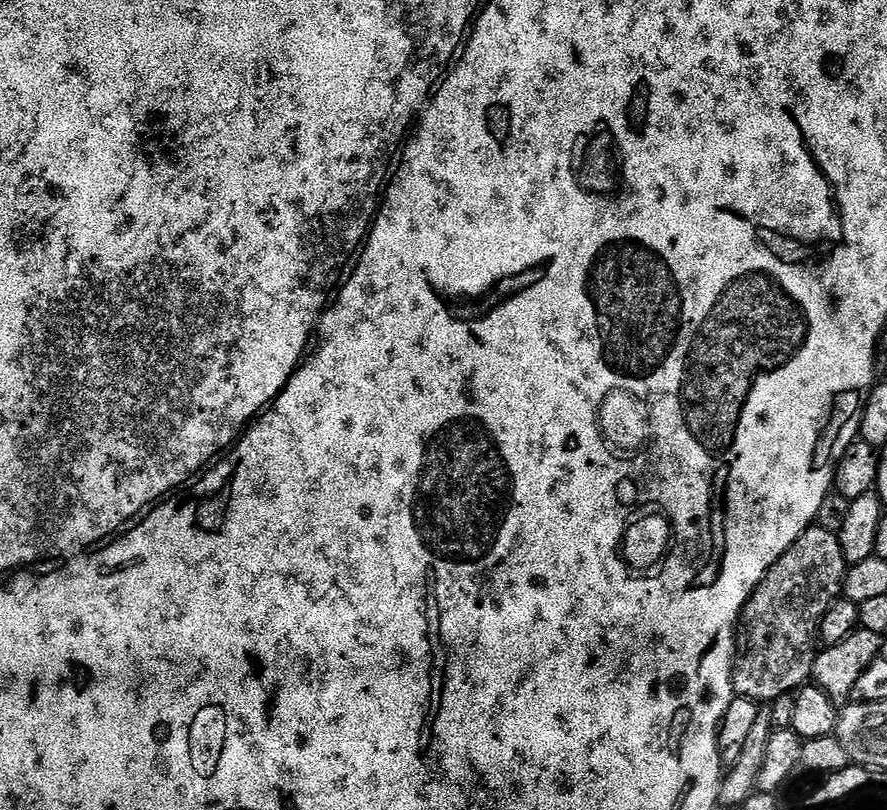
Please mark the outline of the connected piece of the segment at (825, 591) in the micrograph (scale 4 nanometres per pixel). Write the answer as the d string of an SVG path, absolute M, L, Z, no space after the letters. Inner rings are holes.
M808 528L770 566L736 625L736 657L732 663L732 690L736 696L764 706L768 700L795 693L809 683L820 644L820 623L833 602L841 599L850 565L842 554L840 537L830 530Z

